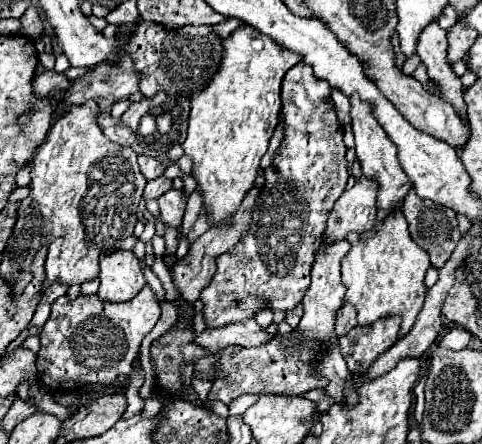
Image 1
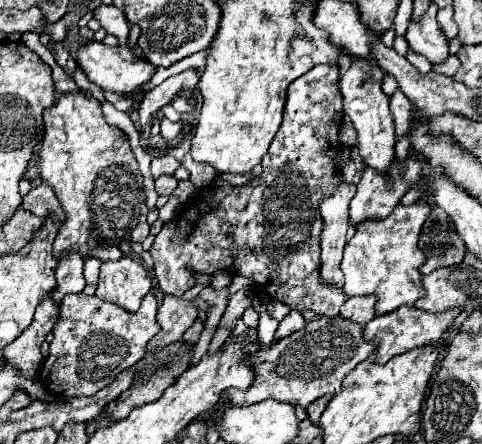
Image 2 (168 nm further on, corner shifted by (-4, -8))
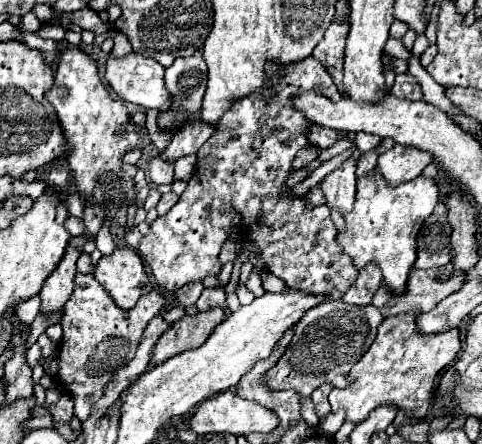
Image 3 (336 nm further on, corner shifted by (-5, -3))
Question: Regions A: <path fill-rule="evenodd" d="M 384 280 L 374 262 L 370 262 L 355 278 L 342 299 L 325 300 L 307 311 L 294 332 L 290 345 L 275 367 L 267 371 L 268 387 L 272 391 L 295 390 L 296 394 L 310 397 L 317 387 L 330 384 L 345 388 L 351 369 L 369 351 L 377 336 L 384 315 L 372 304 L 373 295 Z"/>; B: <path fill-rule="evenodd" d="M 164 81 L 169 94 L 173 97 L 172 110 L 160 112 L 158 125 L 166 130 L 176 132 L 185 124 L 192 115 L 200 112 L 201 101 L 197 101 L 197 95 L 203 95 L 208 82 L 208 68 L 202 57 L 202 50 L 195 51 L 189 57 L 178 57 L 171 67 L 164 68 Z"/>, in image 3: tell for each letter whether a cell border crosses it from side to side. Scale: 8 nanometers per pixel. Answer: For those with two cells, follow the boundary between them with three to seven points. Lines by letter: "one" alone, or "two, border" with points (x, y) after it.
A: two, border (342, 300), (351, 304), (371, 304)
B: one

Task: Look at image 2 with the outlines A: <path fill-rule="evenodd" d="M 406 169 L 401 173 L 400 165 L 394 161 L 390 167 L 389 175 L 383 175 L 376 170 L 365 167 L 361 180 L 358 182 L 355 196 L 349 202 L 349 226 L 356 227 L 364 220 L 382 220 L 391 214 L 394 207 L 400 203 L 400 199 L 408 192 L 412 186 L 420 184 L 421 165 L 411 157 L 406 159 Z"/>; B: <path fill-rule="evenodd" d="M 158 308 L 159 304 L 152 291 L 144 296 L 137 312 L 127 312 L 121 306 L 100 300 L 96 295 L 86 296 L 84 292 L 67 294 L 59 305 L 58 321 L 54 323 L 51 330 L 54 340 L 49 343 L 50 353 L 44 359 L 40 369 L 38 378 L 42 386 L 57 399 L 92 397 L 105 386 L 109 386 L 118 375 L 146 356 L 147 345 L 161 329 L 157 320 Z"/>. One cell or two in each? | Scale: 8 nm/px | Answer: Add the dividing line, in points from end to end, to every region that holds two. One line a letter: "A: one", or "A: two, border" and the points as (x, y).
A: one
B: one

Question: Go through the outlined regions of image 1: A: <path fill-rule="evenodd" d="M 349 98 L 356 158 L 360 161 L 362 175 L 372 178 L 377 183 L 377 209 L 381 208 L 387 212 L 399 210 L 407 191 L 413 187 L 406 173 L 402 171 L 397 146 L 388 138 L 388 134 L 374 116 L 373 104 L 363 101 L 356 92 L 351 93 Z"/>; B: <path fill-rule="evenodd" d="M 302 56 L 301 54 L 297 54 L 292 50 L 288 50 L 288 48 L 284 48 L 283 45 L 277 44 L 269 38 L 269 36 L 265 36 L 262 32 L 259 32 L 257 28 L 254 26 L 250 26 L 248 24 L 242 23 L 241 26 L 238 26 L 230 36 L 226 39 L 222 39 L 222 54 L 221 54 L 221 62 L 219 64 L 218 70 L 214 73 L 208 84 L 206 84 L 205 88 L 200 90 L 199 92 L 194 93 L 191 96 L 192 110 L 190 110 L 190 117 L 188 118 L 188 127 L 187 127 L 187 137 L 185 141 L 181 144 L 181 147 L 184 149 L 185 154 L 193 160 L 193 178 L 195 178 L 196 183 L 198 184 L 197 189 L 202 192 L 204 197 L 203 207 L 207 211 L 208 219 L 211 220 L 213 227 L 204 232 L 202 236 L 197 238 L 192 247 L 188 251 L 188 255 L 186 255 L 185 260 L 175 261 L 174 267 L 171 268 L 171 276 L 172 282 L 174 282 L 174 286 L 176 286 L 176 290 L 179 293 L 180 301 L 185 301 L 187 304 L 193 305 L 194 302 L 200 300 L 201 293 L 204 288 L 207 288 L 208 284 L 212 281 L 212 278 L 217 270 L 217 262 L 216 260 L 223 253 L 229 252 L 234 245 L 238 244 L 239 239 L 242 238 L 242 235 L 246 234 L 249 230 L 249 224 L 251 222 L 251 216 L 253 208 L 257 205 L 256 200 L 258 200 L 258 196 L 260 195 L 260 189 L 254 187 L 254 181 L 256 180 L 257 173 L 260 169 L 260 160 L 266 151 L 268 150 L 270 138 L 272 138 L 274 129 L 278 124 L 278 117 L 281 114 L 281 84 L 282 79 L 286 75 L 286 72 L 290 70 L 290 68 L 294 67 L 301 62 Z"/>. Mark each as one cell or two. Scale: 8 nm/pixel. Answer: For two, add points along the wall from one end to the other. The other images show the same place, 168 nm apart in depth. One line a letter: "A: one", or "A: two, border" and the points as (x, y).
A: one
B: two, border (253, 186), (245, 194), (233, 214), (213, 225)

